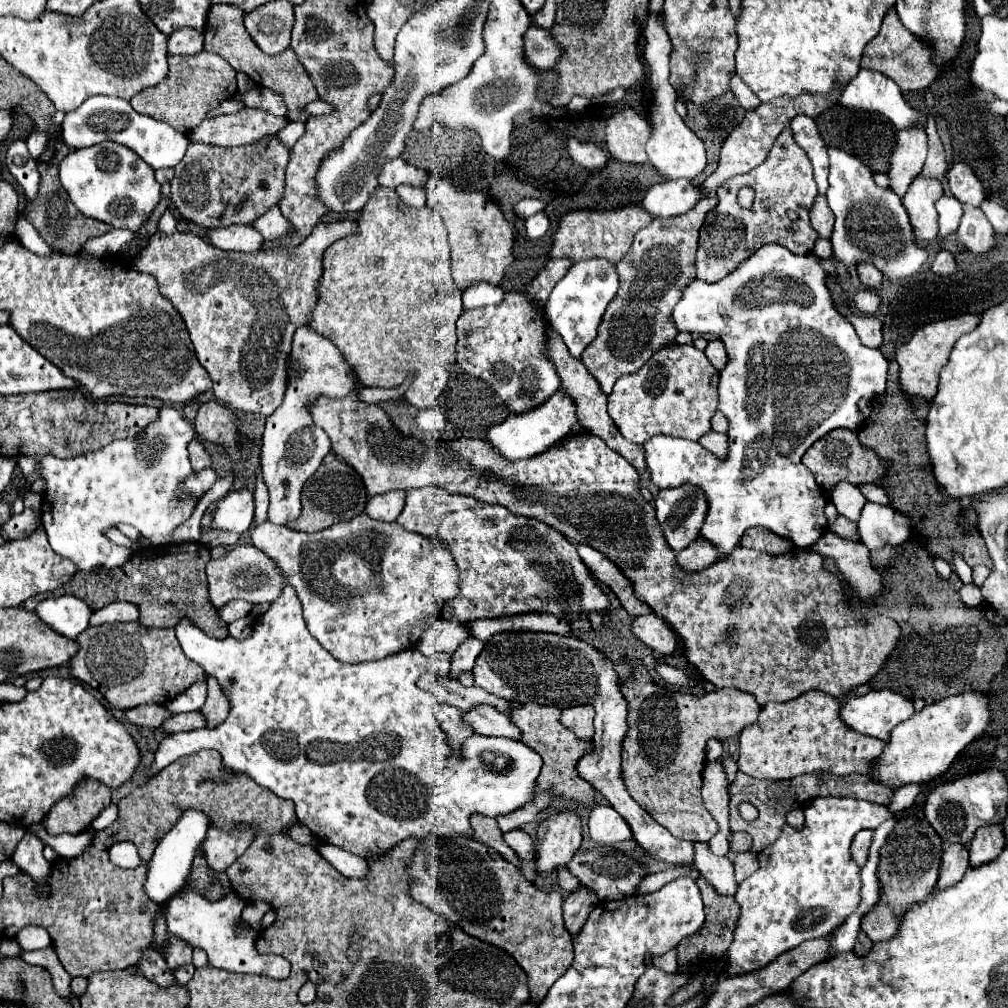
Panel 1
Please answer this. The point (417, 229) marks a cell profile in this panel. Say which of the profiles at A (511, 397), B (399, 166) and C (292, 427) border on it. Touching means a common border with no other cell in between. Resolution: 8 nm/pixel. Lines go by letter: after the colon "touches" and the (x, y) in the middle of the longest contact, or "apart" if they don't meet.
A: touches (456, 336)
B: touches (387, 187)
C: touches (336, 348)

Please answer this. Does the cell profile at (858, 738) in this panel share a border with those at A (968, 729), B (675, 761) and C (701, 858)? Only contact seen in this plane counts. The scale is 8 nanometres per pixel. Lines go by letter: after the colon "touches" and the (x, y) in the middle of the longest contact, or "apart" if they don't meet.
A: touches (876, 757)
B: touches (752, 723)
C: apart

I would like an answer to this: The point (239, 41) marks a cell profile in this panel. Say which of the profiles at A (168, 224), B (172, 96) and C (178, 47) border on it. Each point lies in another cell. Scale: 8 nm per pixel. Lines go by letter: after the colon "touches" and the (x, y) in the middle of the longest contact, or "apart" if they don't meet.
A: apart
B: touches (222, 58)
C: touches (203, 40)

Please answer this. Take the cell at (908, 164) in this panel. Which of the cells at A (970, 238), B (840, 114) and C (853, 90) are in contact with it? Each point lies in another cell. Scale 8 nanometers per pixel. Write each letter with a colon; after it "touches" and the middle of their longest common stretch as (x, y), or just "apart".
A: apart
B: touches (891, 152)
C: touches (911, 128)

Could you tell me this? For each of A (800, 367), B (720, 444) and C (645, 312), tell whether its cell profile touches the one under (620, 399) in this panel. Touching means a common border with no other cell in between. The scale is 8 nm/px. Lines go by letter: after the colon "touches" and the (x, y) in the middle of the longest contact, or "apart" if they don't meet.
A: touches (671, 436)
B: touches (703, 434)
C: touches (636, 370)

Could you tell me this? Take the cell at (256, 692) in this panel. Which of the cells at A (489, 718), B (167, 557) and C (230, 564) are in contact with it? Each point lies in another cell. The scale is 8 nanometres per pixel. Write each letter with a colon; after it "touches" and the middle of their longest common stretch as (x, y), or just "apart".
A: touches (496, 736)
B: touches (200, 629)
C: touches (279, 594)

